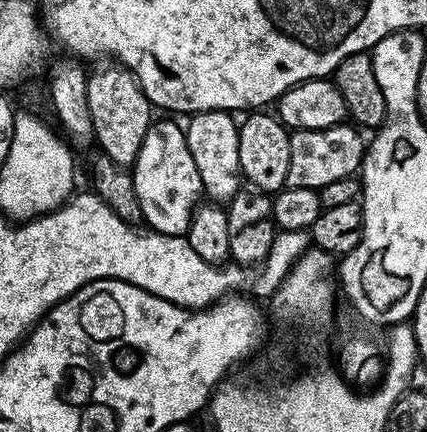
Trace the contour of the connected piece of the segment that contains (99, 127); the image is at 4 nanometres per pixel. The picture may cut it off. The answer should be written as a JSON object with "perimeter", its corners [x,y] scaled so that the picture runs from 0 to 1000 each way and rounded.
{"perimeter":[[[248,144],[230,155],[239,153],[222,167],[213,164],[201,190],[220,324],[239,340],[232,343],[237,359],[262,366],[262,375],[274,380],[309,384],[328,356],[328,338],[337,338],[337,319],[356,285],[356,243],[311,167],[274,144]]]}

